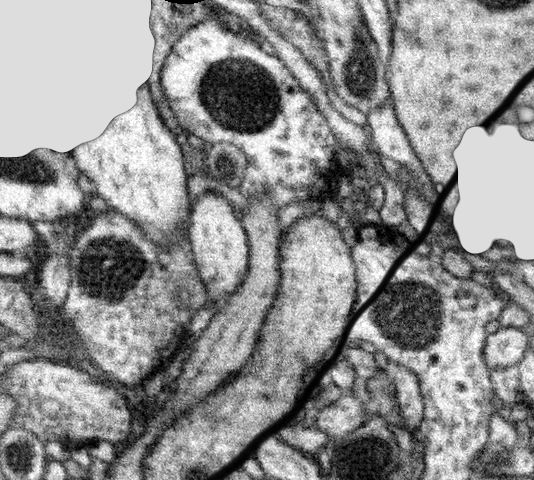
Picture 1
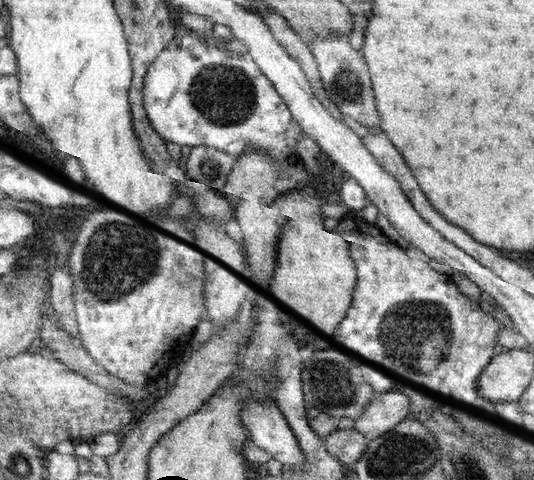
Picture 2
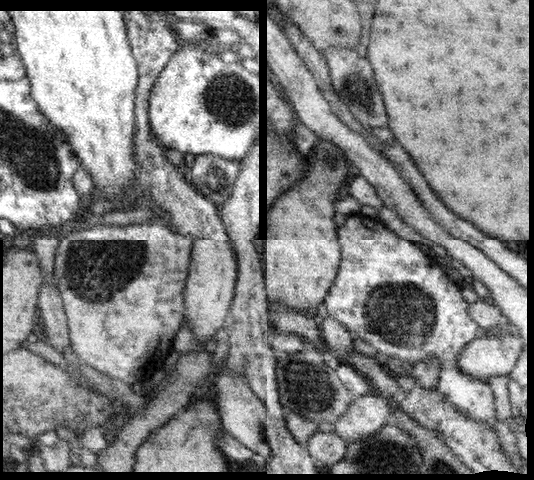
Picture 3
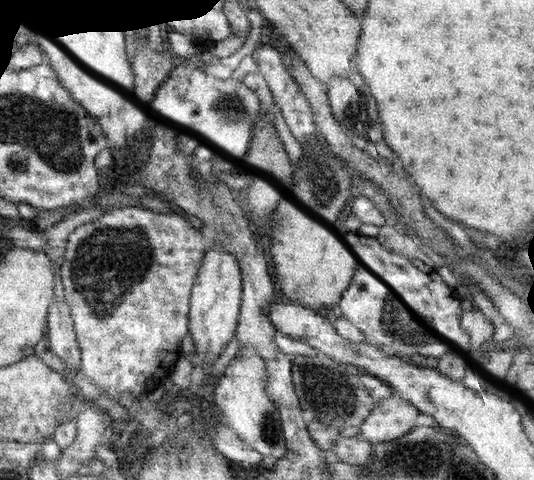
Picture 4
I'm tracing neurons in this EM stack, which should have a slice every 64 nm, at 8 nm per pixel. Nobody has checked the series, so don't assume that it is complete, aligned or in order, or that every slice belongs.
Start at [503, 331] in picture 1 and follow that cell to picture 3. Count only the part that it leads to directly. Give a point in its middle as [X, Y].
[495, 354]

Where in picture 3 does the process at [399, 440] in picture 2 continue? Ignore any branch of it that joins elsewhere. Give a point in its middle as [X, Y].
[391, 456]

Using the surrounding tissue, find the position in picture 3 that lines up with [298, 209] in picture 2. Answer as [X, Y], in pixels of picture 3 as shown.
[307, 207]

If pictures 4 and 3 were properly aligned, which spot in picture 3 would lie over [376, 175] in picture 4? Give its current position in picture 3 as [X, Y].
[379, 153]

